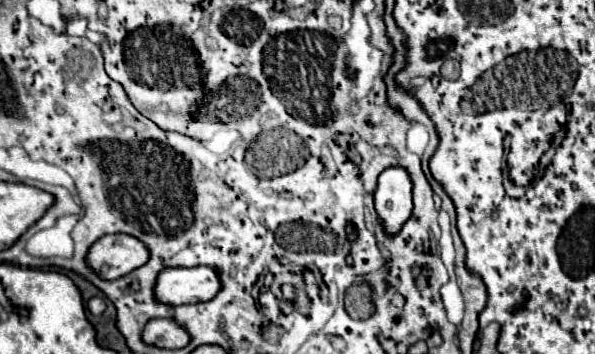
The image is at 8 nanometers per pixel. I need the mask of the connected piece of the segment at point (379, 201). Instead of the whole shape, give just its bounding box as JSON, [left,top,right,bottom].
[375,167,413,235]

